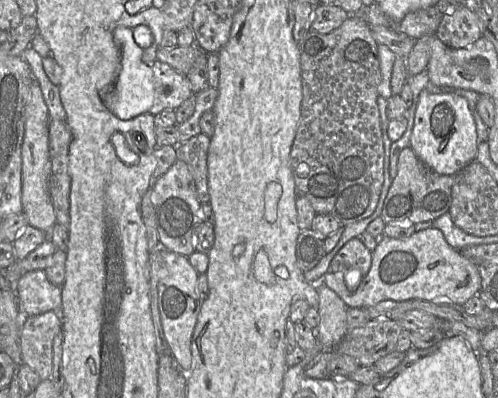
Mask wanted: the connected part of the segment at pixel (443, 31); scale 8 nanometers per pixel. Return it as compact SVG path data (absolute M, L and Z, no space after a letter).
M465 5L452 14L443 15L435 35L454 49L470 47L482 37L476 13Z

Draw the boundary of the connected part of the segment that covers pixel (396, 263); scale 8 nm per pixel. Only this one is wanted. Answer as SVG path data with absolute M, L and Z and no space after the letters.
M434 227L415 231L410 237L394 239L381 236L372 252L372 265L362 277L357 289L350 291L345 276L348 273L328 271L322 277L324 285L335 292L349 308L368 308L384 300L449 299L463 305L478 295L481 276L476 266L459 250L451 247L443 233Z

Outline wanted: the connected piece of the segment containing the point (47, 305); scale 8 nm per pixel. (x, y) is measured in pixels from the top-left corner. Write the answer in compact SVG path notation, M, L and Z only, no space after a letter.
M45 270L24 273L15 283L21 317L40 315L62 308L62 289L49 282Z

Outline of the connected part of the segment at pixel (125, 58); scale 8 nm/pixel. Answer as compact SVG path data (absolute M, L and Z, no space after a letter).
M118 26L113 31L114 41L120 48L121 68L113 90L108 96L108 107L120 119L132 119L150 111L155 99L155 80L152 67L142 60L143 49L133 36L133 29Z

